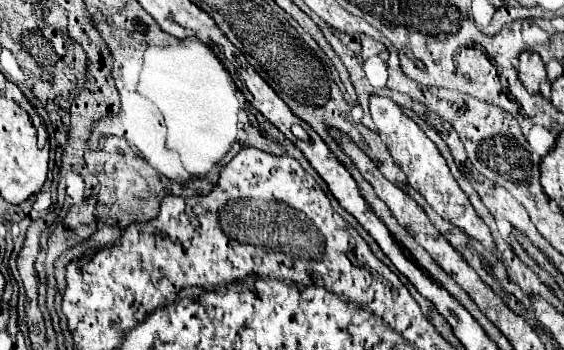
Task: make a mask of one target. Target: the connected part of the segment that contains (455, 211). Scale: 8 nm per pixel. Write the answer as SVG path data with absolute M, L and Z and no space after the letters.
M371 95L369 97L369 109L371 109L371 117L373 123L377 125L377 131L381 135L381 139L385 141L393 161L397 165L401 165L401 171L407 175L409 185L419 191L425 201L447 221L451 221L453 225L461 227L467 235L479 239L487 249L491 249L495 253L495 243L491 239L491 233L487 229L487 225L477 217L473 205L469 203L467 195L461 191L459 183L455 181L455 177L451 175L443 155L439 153L439 149L433 145L433 141L421 131L421 127L403 113L403 109L399 105L395 105L391 99L387 97L379 97L379 95Z

